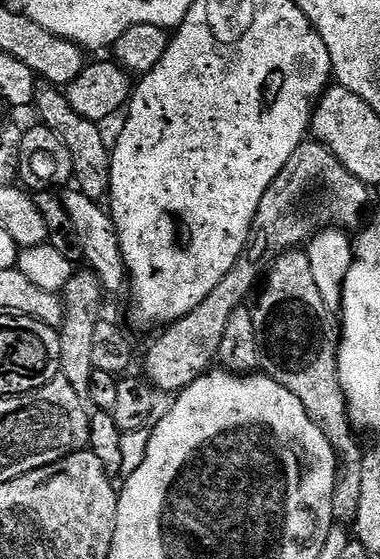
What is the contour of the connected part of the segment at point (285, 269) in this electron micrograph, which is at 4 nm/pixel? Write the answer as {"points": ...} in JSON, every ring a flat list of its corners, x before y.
{"points":[[293,248,274,260,263,277,260,292,257,308,252,309,255,339,259,341,260,371,279,382,279,386,291,390,291,394,303,402,303,410,307,410,315,426,319,426,331,442,338,462,333,518,338,525,352,525,359,508,363,447,357,441,358,433,349,418,349,404,337,382,339,332,327,302,323,302,319,294,308,251]]}

